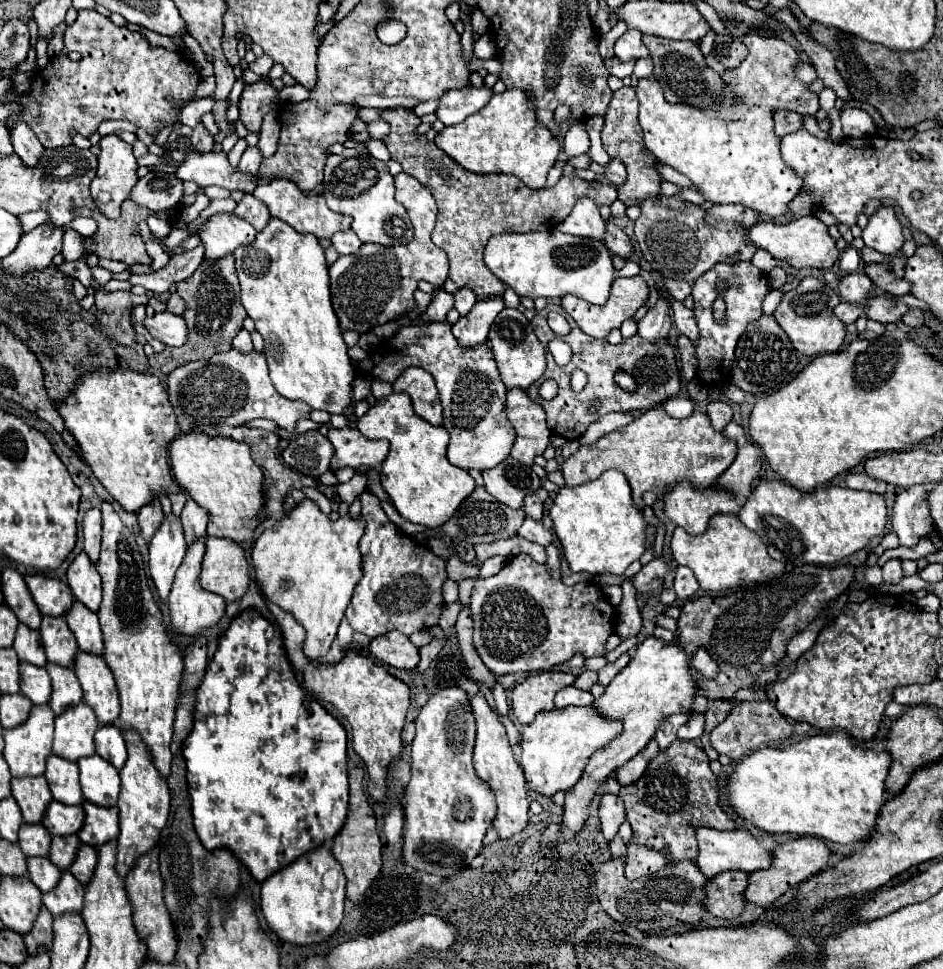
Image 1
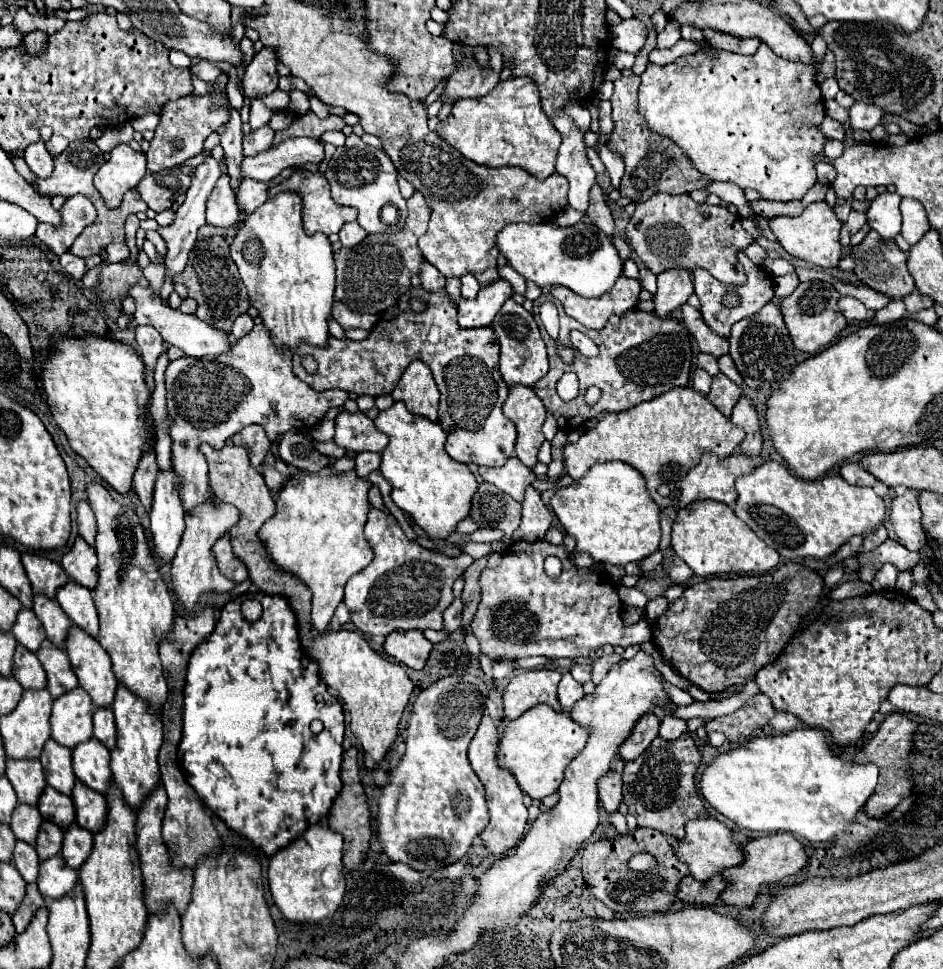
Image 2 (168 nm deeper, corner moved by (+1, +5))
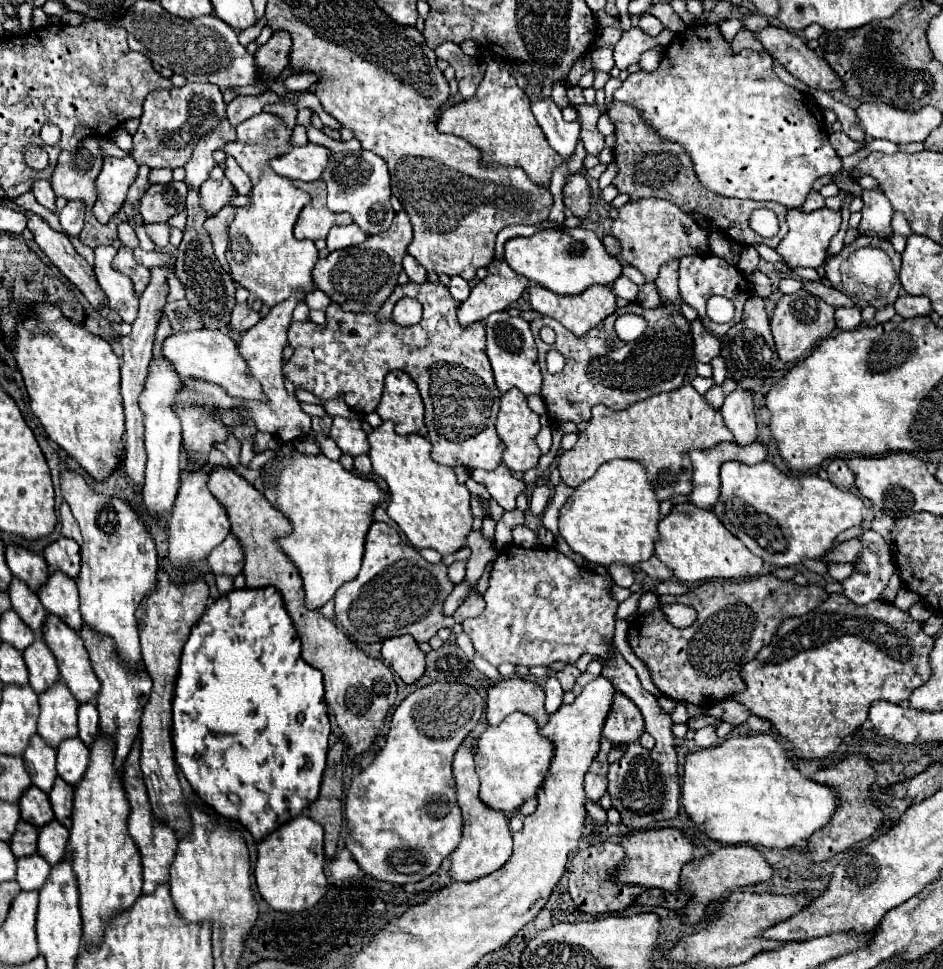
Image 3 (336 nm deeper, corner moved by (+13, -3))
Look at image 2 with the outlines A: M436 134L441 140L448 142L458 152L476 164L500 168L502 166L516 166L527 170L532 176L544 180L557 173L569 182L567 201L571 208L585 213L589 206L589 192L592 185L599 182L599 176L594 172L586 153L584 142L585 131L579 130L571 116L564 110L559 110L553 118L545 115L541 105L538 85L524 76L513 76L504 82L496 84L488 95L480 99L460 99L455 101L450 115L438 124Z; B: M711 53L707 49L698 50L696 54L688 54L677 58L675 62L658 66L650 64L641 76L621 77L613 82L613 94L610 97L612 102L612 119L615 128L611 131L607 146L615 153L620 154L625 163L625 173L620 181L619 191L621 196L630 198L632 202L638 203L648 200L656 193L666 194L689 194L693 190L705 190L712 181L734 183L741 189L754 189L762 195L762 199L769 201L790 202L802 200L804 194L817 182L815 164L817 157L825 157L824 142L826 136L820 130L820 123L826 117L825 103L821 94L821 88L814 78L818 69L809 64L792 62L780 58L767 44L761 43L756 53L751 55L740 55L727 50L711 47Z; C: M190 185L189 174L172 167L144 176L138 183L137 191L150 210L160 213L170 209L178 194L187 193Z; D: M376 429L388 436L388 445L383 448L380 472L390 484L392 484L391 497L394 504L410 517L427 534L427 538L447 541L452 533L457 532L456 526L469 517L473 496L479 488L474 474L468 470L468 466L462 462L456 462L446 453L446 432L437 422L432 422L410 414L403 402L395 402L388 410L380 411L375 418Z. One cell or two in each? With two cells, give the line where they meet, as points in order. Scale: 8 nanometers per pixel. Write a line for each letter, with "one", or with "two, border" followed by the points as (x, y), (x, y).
A: two, border (551, 119), (550, 121), (560, 137), (560, 144), (553, 167), (556, 172)
B: two, border (641, 76), (637, 87), (638, 112), (653, 131), (670, 138), (690, 162), (712, 180)
C: one
D: one

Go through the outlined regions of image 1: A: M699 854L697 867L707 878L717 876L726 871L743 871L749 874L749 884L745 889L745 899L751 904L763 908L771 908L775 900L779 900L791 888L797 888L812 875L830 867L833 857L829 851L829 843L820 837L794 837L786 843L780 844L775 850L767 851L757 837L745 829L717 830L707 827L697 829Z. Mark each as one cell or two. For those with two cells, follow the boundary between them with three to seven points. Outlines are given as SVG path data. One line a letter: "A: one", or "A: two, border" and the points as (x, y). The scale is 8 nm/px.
A: two, border (772, 852), (772, 861), (767, 868), (749, 874)

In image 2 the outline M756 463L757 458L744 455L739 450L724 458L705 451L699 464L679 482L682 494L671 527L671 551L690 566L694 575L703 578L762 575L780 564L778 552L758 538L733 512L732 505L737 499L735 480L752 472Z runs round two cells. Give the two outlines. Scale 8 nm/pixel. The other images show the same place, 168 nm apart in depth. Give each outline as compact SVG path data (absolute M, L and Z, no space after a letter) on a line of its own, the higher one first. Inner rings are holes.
M735 451L733 455L720 458L717 454L704 452L699 464L679 482L678 488L682 494L678 499L678 507L685 508L688 504L696 500L713 499L724 504L733 505L737 499L735 480L738 476L748 474L754 470L757 458L744 455L742 451Z
M713 499L696 500L685 508L678 507L671 527L671 551L690 566L694 575L703 578L731 575L762 575L775 568L781 560L778 552L756 536L733 512L733 507Z

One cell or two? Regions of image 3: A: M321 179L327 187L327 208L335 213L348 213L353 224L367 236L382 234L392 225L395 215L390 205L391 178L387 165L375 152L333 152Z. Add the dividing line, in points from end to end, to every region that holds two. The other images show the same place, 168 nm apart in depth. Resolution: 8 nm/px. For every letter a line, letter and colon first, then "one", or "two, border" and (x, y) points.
A: one

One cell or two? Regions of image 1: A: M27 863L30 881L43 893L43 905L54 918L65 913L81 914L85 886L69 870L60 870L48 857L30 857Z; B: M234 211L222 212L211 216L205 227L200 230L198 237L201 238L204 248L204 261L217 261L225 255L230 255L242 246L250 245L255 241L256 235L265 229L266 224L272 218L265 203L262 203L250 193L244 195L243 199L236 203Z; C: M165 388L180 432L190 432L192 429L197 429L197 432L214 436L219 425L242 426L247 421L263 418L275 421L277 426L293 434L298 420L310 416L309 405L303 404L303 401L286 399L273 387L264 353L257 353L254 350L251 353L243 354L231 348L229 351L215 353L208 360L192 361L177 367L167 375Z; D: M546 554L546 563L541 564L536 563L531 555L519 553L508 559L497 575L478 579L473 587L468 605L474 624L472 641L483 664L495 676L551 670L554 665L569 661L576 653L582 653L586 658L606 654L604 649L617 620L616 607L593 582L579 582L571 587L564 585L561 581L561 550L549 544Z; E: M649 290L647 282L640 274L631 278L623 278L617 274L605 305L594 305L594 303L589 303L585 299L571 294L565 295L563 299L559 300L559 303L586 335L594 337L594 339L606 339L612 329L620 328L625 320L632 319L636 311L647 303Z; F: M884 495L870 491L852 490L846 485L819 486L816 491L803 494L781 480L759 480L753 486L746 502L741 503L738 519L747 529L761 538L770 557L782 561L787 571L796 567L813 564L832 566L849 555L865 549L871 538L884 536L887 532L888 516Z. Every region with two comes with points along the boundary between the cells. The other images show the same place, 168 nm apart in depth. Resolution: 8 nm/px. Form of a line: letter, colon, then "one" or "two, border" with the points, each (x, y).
A: two, border (62, 871), (57, 884), (43, 894)
B: two, border (232, 213), (246, 220), (258, 231)
C: one
D: one
E: one
F: one

